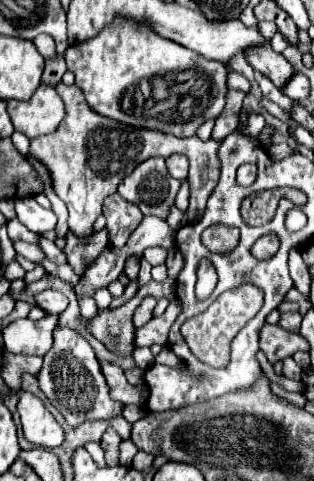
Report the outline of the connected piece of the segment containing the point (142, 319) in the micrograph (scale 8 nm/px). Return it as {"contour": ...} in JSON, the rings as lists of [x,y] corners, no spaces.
{"contour":[[[154,298],[142,300],[142,304],[140,304],[138,310],[134,312],[134,326],[136,326],[136,328],[144,326],[144,324],[154,316],[154,306],[156,306],[156,300],[154,300]]]}

